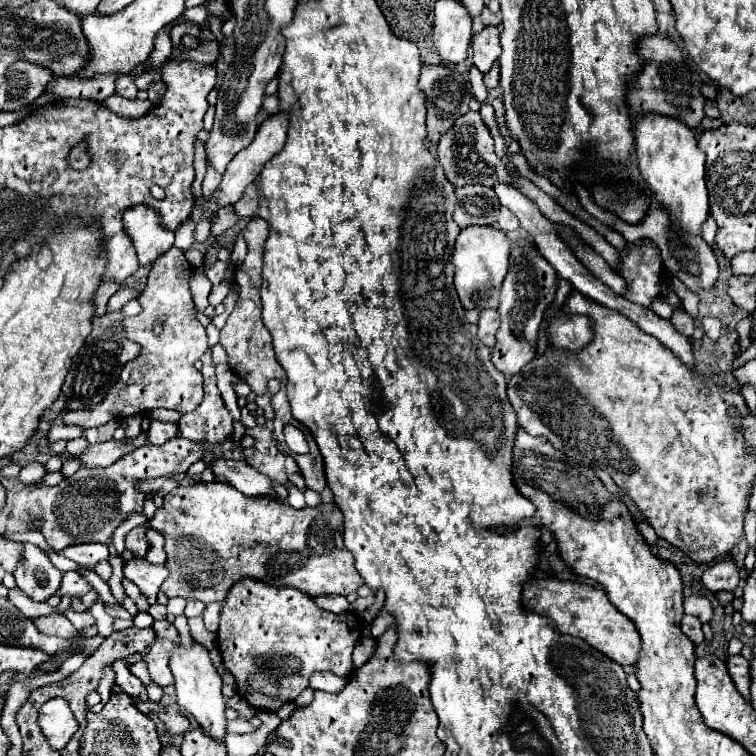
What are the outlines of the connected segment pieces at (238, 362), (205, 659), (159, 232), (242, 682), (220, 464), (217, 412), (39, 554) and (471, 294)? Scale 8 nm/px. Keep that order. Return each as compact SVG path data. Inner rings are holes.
M253 218L247 222L247 226L243 228L243 238L249 244L249 252L243 260L243 264L235 266L233 270L233 282L239 284L239 298L235 302L235 310L231 312L231 316L227 318L227 324L221 330L221 346L225 348L227 356L229 356L229 366L233 368L233 372L245 380L255 394L263 394L265 386L271 378L277 378L281 382L281 390L273 396L273 408L275 408L275 440L285 446L283 440L283 426L285 424L295 424L299 426L299 422L291 416L291 406L287 402L287 394L285 394L285 370L279 366L279 362L275 360L275 352L273 352L273 344L271 344L271 334L265 328L263 320L261 320L261 300L259 300L259 288L261 288L261 262L263 262L263 244L267 240L269 234L269 226L265 220L261 218Z
M193 642L189 650L179 646L179 650L171 652L169 668L175 678L175 694L179 708L183 708L191 718L195 718L195 722L205 730L205 734L221 742L225 738L225 722L227 722L225 698L221 694L221 678L209 658L209 650L199 642Z
M131 206L123 214L127 234L133 238L139 264L149 266L173 246L173 232L167 230L151 206Z
M245 578L237 582L223 606L221 606L221 622L219 622L219 652L225 668L237 680L237 692L257 710L277 710L285 702L295 700L307 686L313 672L333 672L337 676L349 676L353 670L351 652L361 638L361 620L351 614L333 614L321 610L313 598L307 598L301 590L291 586L267 586L265 582L255 582L253 578Z
M215 460L209 464L217 476L225 476L225 480L235 486L245 496L267 496L279 500L275 494L271 480L265 474L259 474L255 468L237 460Z
M203 366L201 374L205 378L205 398L197 410L183 414L177 422L179 434L193 442L201 444L219 444L229 438L233 432L233 418L223 404L223 398L217 390L215 366Z
M23 542L23 560L13 576L17 586L35 602L49 600L61 586L61 572L51 564L47 554L29 542Z
M469 226L467 230L461 230L453 248L453 264L455 290L465 310L499 306L499 290L509 270L509 242L503 230L499 230L497 226Z

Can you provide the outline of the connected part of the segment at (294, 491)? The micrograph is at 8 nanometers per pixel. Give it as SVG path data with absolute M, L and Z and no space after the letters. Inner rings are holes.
M287 484L287 490L289 490L289 506L295 508L295 510L301 510L305 508L305 498L303 498L303 492L299 488L295 488L293 484Z

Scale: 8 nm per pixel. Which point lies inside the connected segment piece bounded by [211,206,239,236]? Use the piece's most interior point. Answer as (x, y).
(224, 220)

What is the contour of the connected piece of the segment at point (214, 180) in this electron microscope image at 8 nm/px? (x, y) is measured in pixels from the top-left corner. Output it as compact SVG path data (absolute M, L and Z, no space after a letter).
M207 166L207 174L203 180L203 196L207 194L207 198L211 198L215 194L215 190L219 188L221 182L221 174L215 174L215 170L211 170L211 166Z

